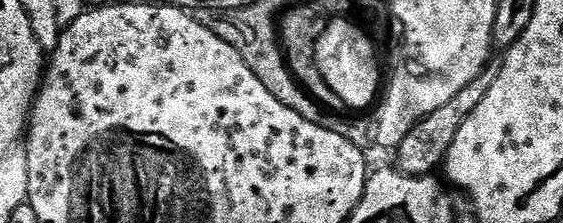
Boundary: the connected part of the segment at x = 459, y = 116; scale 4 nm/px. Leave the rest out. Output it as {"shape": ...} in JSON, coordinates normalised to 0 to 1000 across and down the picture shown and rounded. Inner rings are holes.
{"shape":[[[888,287],[863,291],[861,314],[844,359],[829,372],[829,390],[822,390],[822,408],[815,408],[815,426],[808,426],[808,444],[787,462],[787,480],[780,480],[780,498],[773,498],[746,543],[723,605],[723,623],[716,623],[716,641],[705,650],[703,753],[728,794],[758,794],[774,780],[790,735],[790,700],[801,641],[808,641],[808,605],[815,605],[815,570],[822,570],[822,552],[829,552],[829,516],[837,516],[837,498],[844,498],[844,480],[851,480],[851,462],[858,462],[865,408],[872,408],[879,354],[886,354],[888,318]]]}

